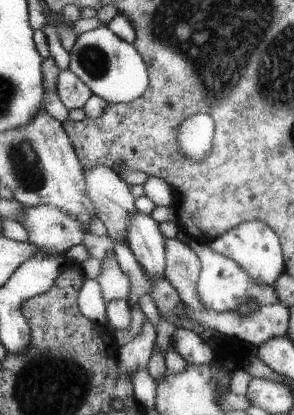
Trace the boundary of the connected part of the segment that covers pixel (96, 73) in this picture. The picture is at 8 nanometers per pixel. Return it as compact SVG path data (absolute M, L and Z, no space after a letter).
M106 26L78 34L68 53L68 70L106 103L129 103L147 88L148 72L141 55L132 44L117 38Z

